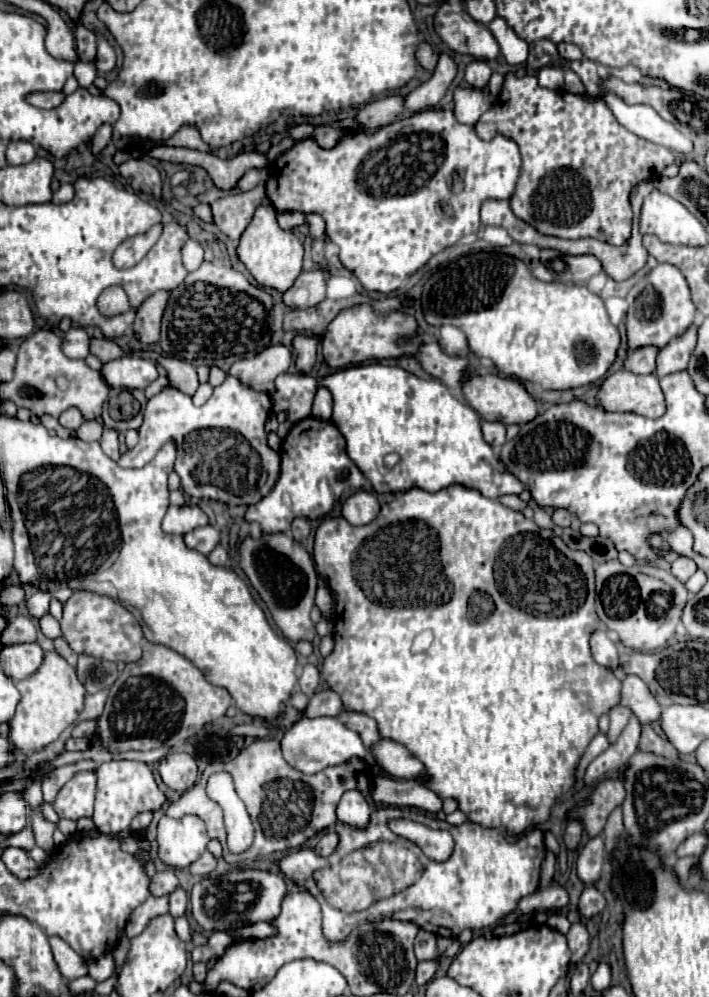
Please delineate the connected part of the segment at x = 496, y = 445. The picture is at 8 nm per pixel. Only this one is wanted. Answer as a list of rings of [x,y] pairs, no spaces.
[[[484,420],[484,422],[482,422],[482,434],[484,434],[484,440],[486,440],[494,450],[500,450],[502,444],[506,442],[506,426],[504,426],[504,424]]]

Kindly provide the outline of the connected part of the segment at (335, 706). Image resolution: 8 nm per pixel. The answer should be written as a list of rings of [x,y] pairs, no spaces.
[[[322,690],[310,698],[310,704],[304,710],[304,716],[308,716],[308,718],[338,716],[338,714],[342,714],[342,710],[344,710],[344,706],[342,706],[340,696],[334,690]]]

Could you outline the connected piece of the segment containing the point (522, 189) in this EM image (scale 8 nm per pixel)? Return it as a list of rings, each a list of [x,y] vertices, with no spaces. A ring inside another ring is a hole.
[[[506,74],[504,88],[496,104],[482,114],[478,126],[474,128],[482,140],[492,140],[496,134],[516,140],[522,166],[510,206],[520,220],[528,222],[542,234],[558,238],[596,238],[622,246],[630,238],[632,226],[632,210],[628,200],[630,190],[648,176],[652,178],[652,172],[658,172],[656,176],[660,176],[664,166],[674,162],[674,154],[668,148],[642,140],[620,126],[602,98],[588,100],[566,90],[548,90],[538,86],[536,76],[516,78],[514,74]]]

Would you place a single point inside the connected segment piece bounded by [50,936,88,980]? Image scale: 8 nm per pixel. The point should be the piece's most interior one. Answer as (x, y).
(71, 965)

